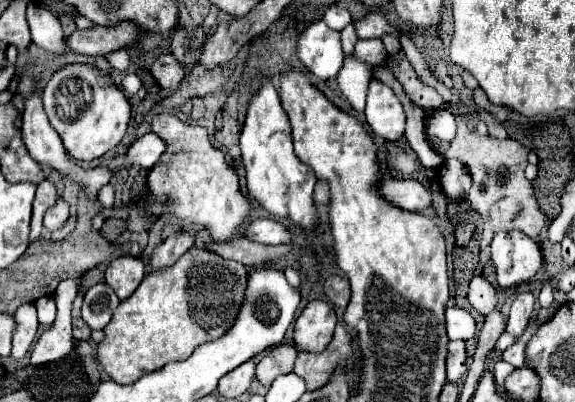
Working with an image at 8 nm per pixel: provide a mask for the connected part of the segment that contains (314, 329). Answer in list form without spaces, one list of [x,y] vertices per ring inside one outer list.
[[[310,301],[294,323],[294,345],[302,351],[322,351],[332,339],[336,313],[330,303]]]

